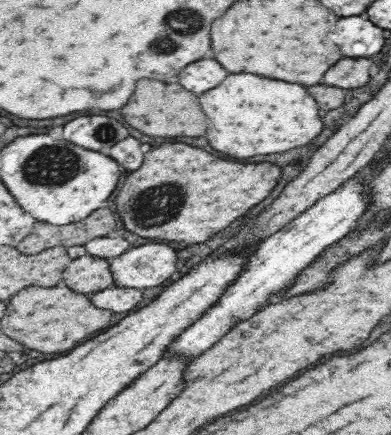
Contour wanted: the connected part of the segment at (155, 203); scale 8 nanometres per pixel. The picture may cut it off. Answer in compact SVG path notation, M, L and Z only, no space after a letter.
M164 144L146 154L142 168L124 182L116 194L117 214L122 216L124 228L136 236L202 244L269 196L278 178L280 168L268 162L226 162L202 148Z

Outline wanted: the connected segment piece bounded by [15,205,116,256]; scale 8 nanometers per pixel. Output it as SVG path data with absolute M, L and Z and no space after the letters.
M104 206L84 220L66 226L54 226L38 221L32 232L15 247L24 255L32 256L52 247L84 246L93 238L116 235L116 217Z

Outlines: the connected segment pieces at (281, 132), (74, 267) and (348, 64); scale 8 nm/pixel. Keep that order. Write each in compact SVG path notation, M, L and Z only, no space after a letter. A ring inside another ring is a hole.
M230 74L220 86L204 92L200 96L200 104L210 120L206 132L210 146L232 158L252 158L252 156L278 154L292 148L300 148L310 144L311 140L314 140L324 129L323 120L318 116L318 104L306 92L304 86L260 78L256 74Z
M86 254L71 259L64 269L64 282L78 294L96 294L112 286L112 274L108 262Z
M342 58L332 66L320 84L340 86L346 90L366 87L375 72L372 58Z

